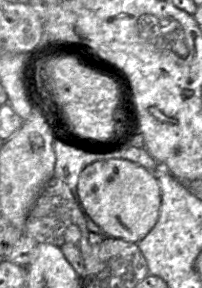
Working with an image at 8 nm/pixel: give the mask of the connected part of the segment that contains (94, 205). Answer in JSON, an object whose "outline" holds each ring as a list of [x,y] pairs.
{"outline":[[[106,159],[85,167],[77,185],[82,210],[102,229],[105,237],[138,243],[154,227],[161,207],[156,177],[144,167],[125,159]]]}

